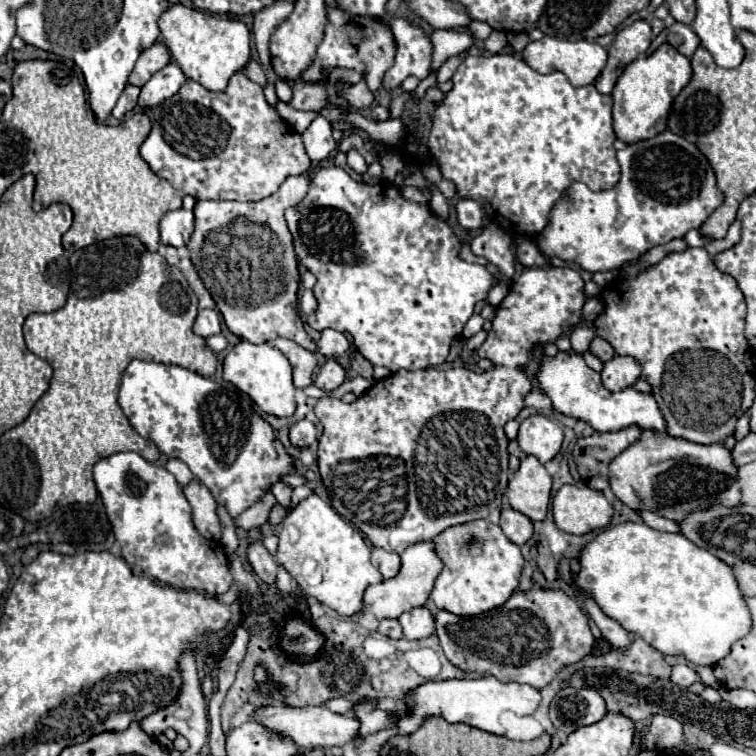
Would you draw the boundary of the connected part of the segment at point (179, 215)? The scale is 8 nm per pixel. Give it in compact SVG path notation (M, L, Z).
M175 209L161 219L161 241L163 245L185 247L193 233L193 211Z

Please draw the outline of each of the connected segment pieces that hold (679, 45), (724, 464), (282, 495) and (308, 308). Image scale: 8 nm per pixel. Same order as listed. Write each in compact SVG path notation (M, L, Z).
M675 21L675 23L669 27L667 43L673 45L679 53L691 57L691 55L695 53L695 49L699 47L699 37L695 35L695 31L693 31L689 25Z
M645 429L641 439L627 447L623 453L619 453L611 465L609 465L609 483L617 499L621 499L627 507L639 511L647 509L657 515L663 515L667 519L679 521L683 515L703 509L703 507L713 507L713 505L727 505L727 507L737 507L741 499L741 489L737 483L737 467L731 463L731 451L723 447L721 443L713 445L697 445L689 443L687 439L675 439L669 435L661 435L657 431Z
M277 481L275 485L273 485L273 495L275 495L275 499L283 505L283 507L289 507L289 503L291 503L291 493L293 493L293 489L285 483L285 481Z
M304 289L299 297L300 311L305 316L309 316L317 308L317 301L311 289Z

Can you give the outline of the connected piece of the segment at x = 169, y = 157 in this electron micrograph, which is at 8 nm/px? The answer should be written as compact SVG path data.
M241 71L233 73L227 89L221 93L209 91L197 81L187 79L185 85L179 89L179 95L173 95L159 107L151 107L151 123L153 129L141 145L141 157L159 177L167 179L183 195L191 195L195 199L261 201L273 195L283 179L287 179L289 175L301 175L311 165L301 135L279 117L273 105L265 101L263 87L247 79Z

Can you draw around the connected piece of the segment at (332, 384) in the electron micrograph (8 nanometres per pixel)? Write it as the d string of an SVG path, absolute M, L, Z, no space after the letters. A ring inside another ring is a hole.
M325 359L323 365L319 367L319 375L315 379L315 385L319 389L333 391L345 381L345 377L347 377L347 373L345 373L345 369L341 367L341 363L337 359Z

